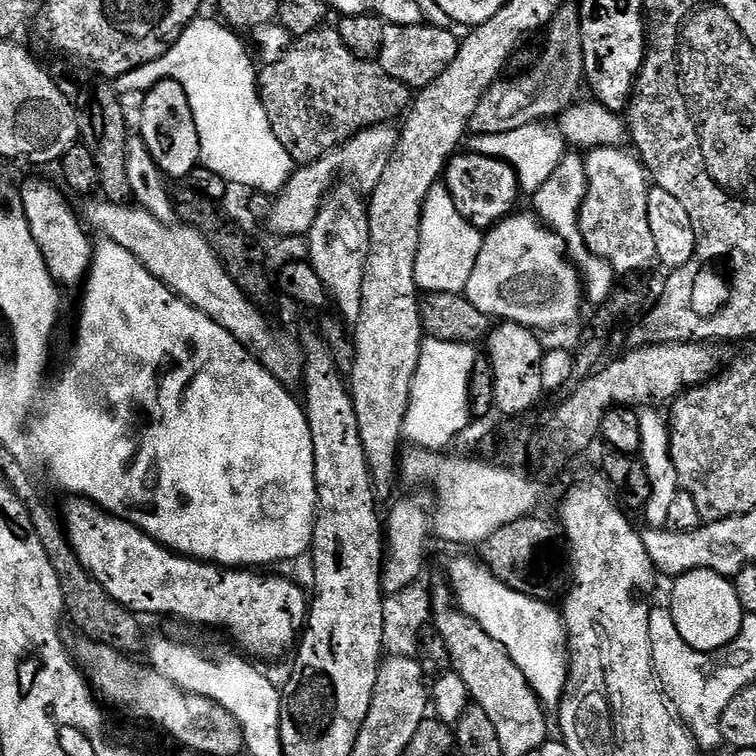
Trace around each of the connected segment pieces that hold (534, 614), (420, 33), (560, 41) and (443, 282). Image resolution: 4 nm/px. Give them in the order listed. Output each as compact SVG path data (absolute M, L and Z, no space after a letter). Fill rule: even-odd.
M475 555L472 556L456 556L448 564L447 583L455 603L461 612L478 622L494 642L507 650L541 705L548 710L559 709L568 681L566 633L561 613L557 609L555 612L544 600L535 600L533 596L515 592L498 582L492 572Z
M430 22L414 26L400 26L385 23L382 30L382 46L378 63L386 74L398 82L407 84L409 89L423 90L454 62L460 49L461 37L455 36L448 28L435 28Z
M566 2L558 9L556 16L546 29L548 45L537 64L515 78L501 78L489 86L478 102L478 110L468 123L472 136L489 136L518 130L522 126L548 121L550 116L558 116L564 109L573 107L577 99L576 91L584 79L584 51L580 37L580 13L571 3Z
M437 186L430 189L420 219L420 241L414 262L417 289L424 294L463 293L470 282L470 274L474 274L474 262L478 262L484 238L485 233L481 229L458 214L445 187Z

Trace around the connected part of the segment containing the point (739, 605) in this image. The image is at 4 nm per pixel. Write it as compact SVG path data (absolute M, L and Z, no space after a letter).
M705 568L675 577L672 584L670 611L683 643L699 652L719 653L732 639L740 636L746 615L745 605L735 594L733 581Z

